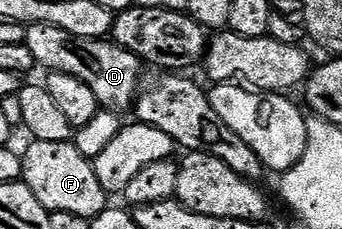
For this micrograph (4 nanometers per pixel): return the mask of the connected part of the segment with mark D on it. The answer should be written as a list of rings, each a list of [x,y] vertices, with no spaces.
[[[32,23],[27,27],[27,48],[33,53],[36,64],[44,67],[44,72],[60,71],[77,77],[89,90],[97,96],[100,108],[116,113],[130,112],[134,108],[140,94],[139,67],[141,60],[124,47],[107,39],[82,39],[65,29],[57,29],[53,25]]]

